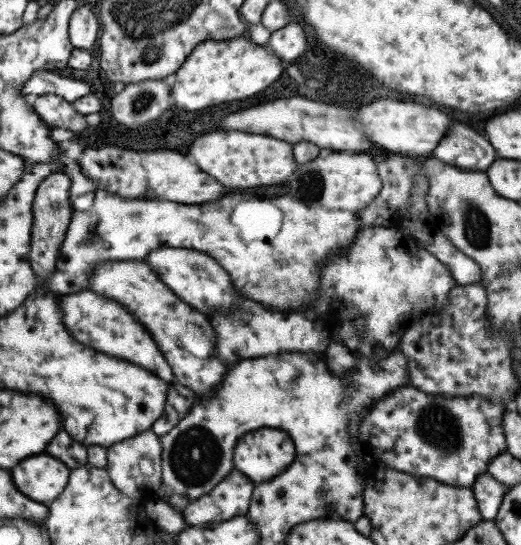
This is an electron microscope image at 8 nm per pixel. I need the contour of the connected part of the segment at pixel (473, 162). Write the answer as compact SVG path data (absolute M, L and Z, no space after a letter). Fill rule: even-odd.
M465 125L447 129L431 156L446 164L457 165L467 171L485 171L495 161L493 147L485 137Z

